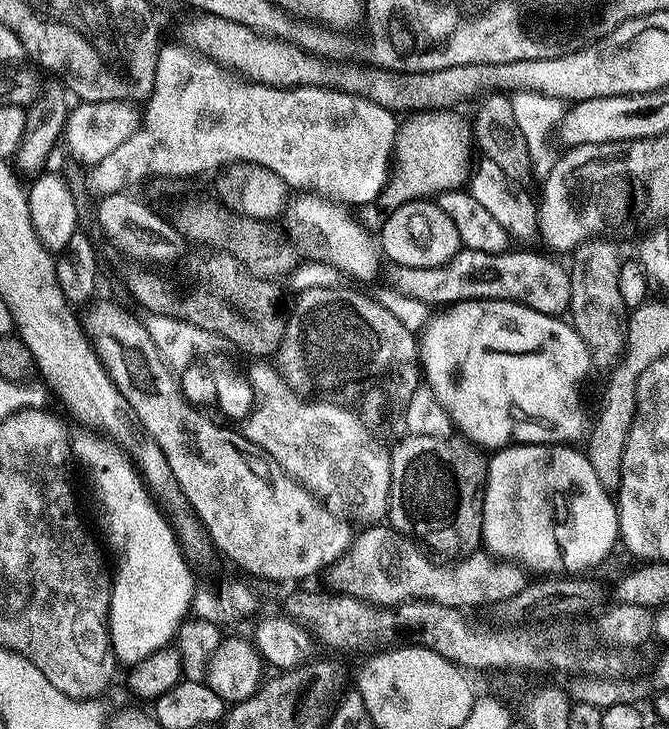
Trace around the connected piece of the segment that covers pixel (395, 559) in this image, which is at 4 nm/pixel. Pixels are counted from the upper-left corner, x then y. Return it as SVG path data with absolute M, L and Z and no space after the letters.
M368 526L364 537L329 564L328 584L333 593L355 596L370 604L395 606L408 600L433 600L435 604L473 610L483 604L515 601L516 595L530 582L530 576L519 563L497 558L487 551L477 550L456 558L453 564L435 564L415 540L403 536L391 526Z

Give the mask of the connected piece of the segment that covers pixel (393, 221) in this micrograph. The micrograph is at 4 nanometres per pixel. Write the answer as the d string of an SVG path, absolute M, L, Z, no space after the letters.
M407 204L391 211L381 232L378 232L378 243L381 253L394 262L393 265L404 268L432 269L441 268L448 264L463 244L458 228L451 221L450 216L439 208L428 212L415 210L416 206Z

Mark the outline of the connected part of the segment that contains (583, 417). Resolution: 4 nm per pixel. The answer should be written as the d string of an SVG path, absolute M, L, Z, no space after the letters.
M465 300L463 308L460 336L443 336L439 326L432 324L424 336L422 332L418 347L423 373L425 370L429 385L464 439L484 450L514 444L579 445L590 432L590 412L588 416L580 391L594 361L586 342L582 342L571 323L509 300Z

